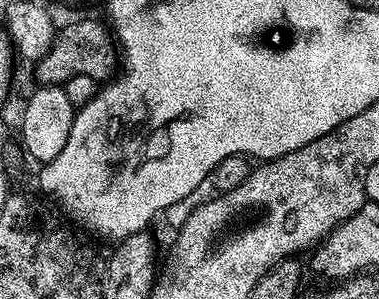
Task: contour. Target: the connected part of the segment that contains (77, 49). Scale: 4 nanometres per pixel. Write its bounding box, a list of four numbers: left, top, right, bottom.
[33,18,120,86]

